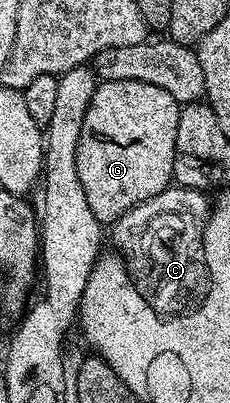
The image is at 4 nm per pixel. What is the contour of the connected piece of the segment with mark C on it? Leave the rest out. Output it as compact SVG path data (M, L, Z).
M172 185L160 195L155 195L153 199L131 208L110 226L110 244L112 241L119 248L116 249L118 256L123 258L131 282L160 316L176 316L186 312L206 292L209 282L207 264L203 257L203 229L211 210L211 201L207 197L208 194L202 190Z

